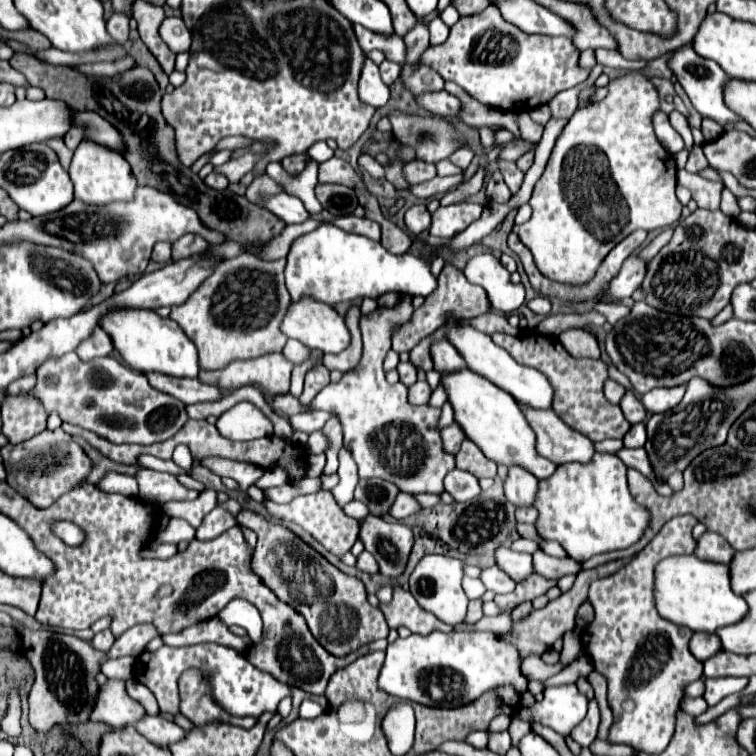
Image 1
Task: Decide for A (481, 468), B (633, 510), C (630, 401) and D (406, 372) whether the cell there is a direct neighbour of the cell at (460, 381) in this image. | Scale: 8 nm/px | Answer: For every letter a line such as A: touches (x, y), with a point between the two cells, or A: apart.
A: touches (481, 450)
B: touches (549, 476)
C: apart
D: apart

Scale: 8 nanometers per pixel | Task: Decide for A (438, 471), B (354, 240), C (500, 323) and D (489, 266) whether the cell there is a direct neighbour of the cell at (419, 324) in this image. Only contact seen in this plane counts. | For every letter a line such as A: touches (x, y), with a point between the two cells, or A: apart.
A: touches (410, 317)
B: touches (435, 288)
C: touches (477, 316)
D: touches (480, 286)

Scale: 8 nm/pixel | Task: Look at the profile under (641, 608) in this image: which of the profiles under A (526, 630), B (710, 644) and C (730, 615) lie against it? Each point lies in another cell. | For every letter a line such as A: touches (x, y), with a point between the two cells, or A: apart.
A: touches (606, 576)
B: touches (691, 652)
C: touches (654, 594)

